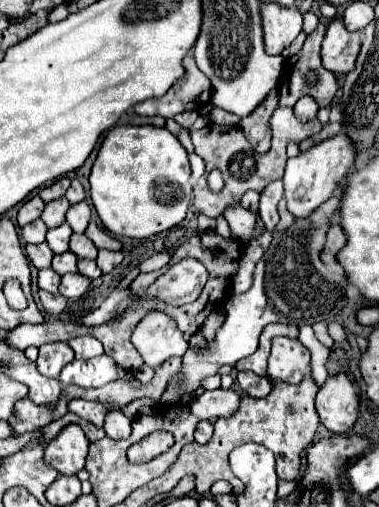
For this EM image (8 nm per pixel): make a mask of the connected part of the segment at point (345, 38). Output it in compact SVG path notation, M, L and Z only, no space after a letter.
M334 18L326 30L322 42L322 64L326 70L338 74L348 74L354 70L358 50L362 44L362 32L348 32L342 18Z

